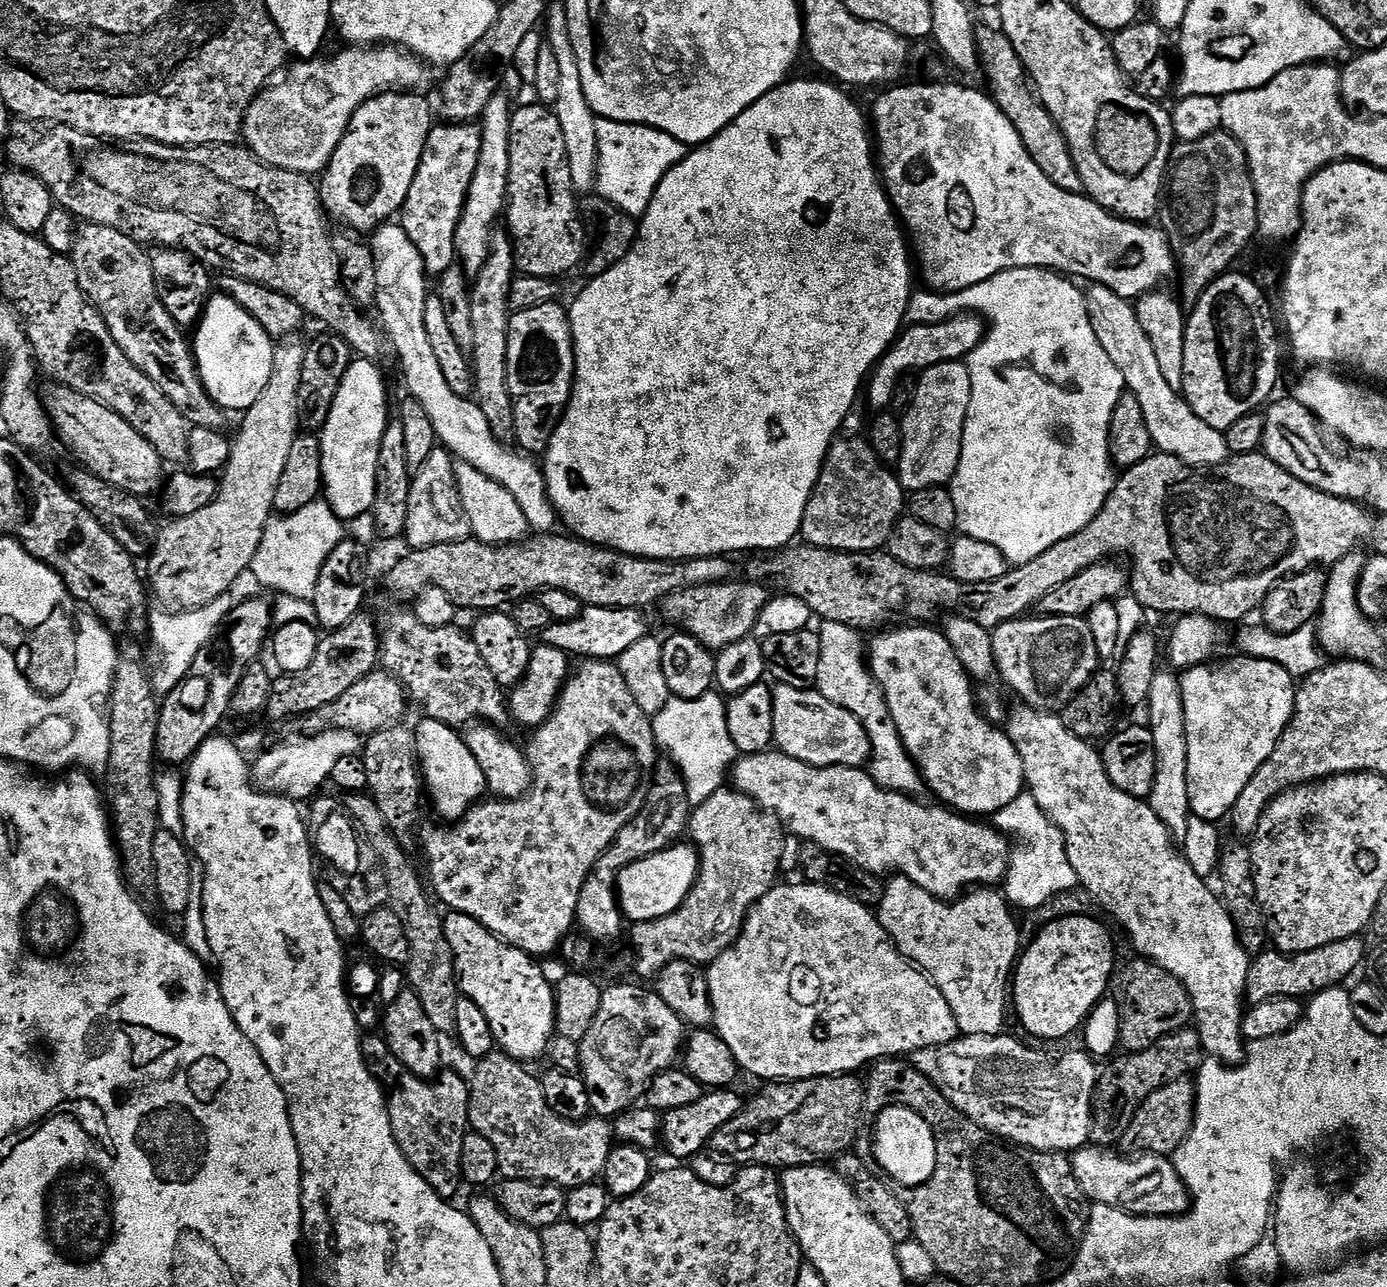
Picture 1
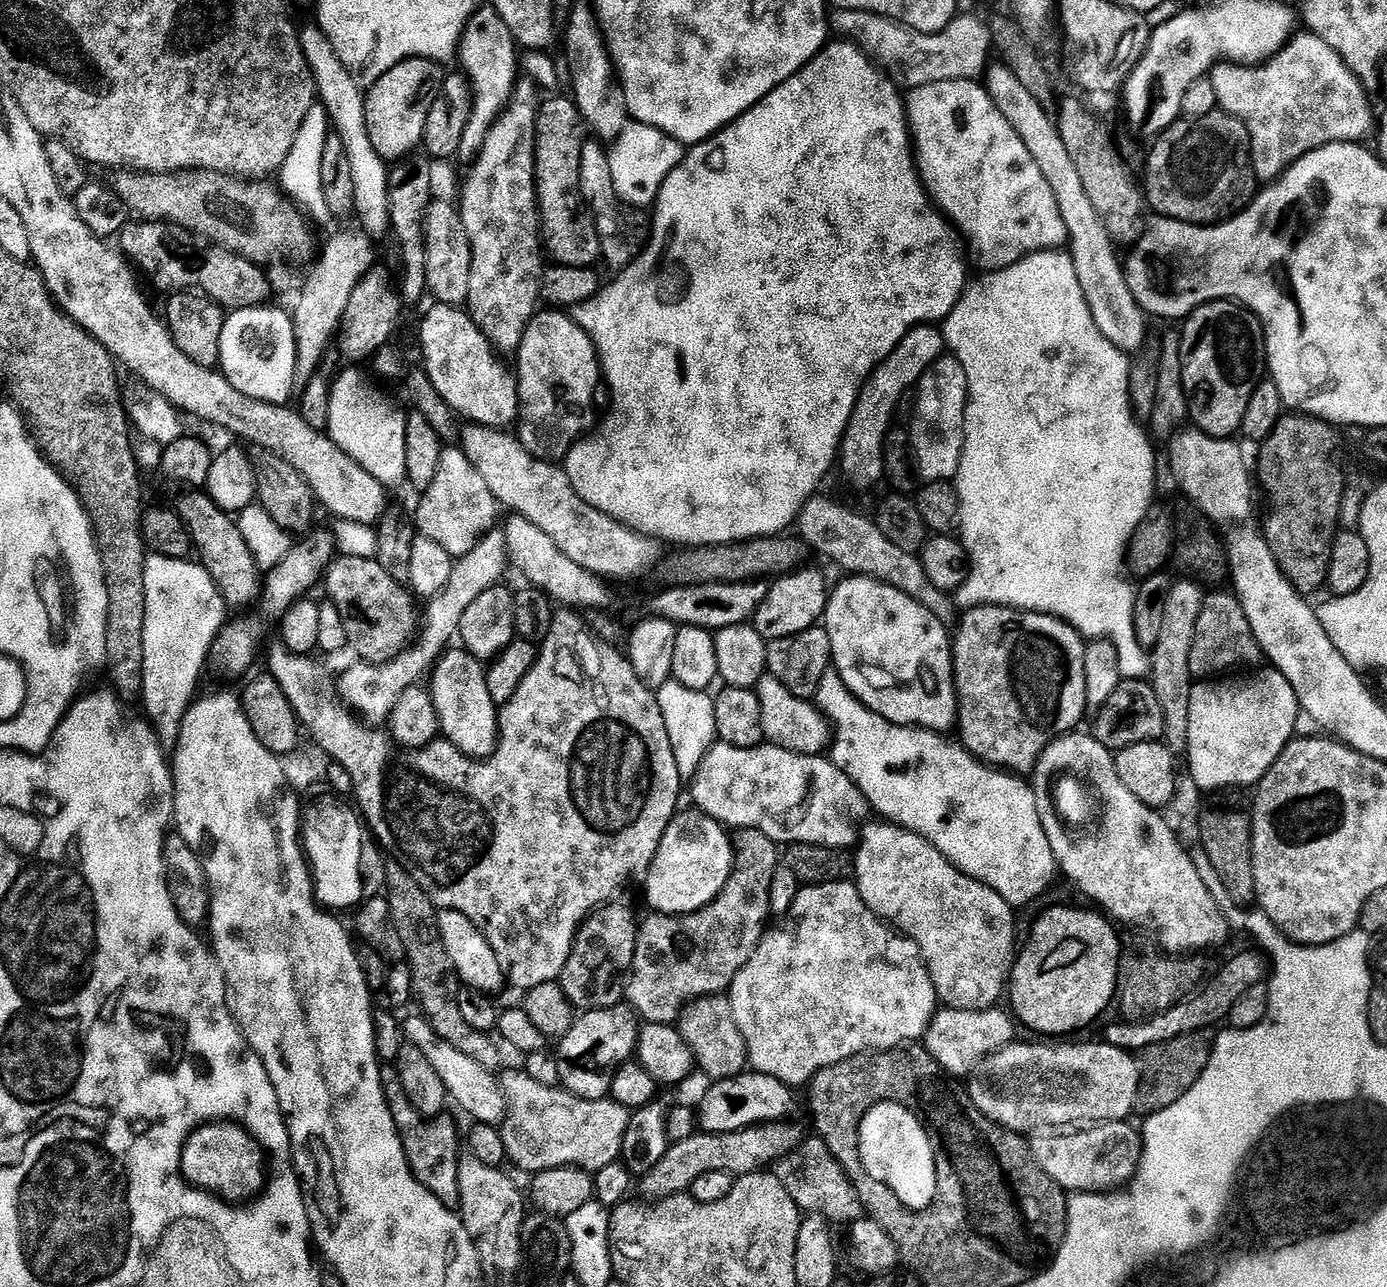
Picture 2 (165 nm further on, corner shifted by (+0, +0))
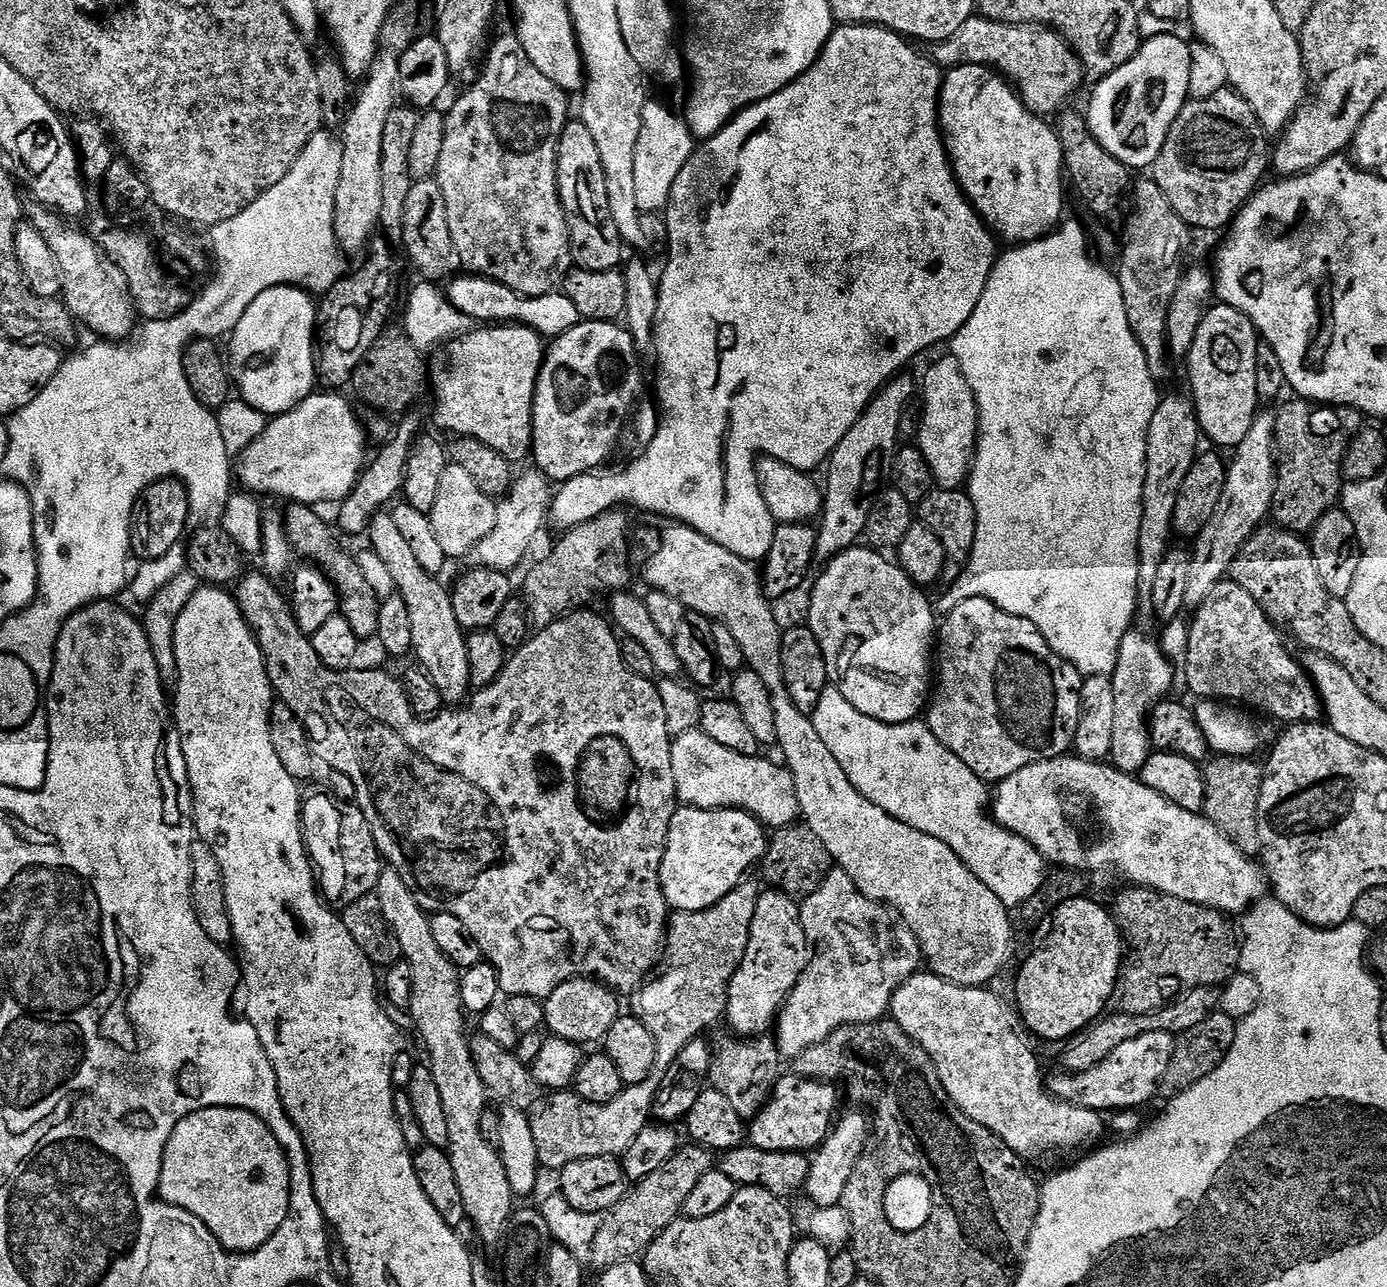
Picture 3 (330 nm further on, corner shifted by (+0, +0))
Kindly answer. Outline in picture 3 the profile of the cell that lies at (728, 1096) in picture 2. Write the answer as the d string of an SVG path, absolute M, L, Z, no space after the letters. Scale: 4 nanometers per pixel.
M795 1074L781 1075L762 1111L751 1117L748 1140L751 1147L767 1152L811 1153L823 1144L837 1119L837 1085L822 1080L806 1080Z

